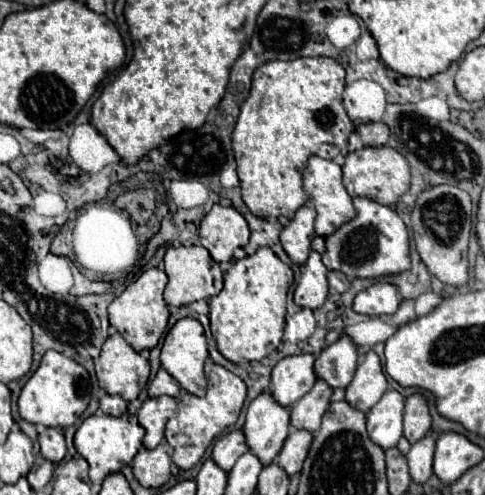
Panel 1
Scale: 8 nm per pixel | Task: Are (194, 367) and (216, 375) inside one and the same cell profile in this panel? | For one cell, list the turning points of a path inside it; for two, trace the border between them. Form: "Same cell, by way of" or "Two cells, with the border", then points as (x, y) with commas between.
Two cells, with the border (181, 390), (187, 391), (188, 393), (194, 394), (198, 397), (205, 396), (207, 389), (205, 364), (206, 359), (209, 358)

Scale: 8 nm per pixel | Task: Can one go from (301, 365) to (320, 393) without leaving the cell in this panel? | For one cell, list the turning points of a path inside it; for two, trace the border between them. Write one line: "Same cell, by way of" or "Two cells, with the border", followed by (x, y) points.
Two cells, with the border (290, 407), (290, 405), (293, 405), (307, 394), (318, 379)

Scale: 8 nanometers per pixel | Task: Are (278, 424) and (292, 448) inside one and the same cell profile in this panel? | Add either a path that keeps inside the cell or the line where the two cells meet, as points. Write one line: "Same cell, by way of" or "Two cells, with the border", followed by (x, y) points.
Two cells, with the border (275, 462), (287, 436), (289, 436), (293, 428)

